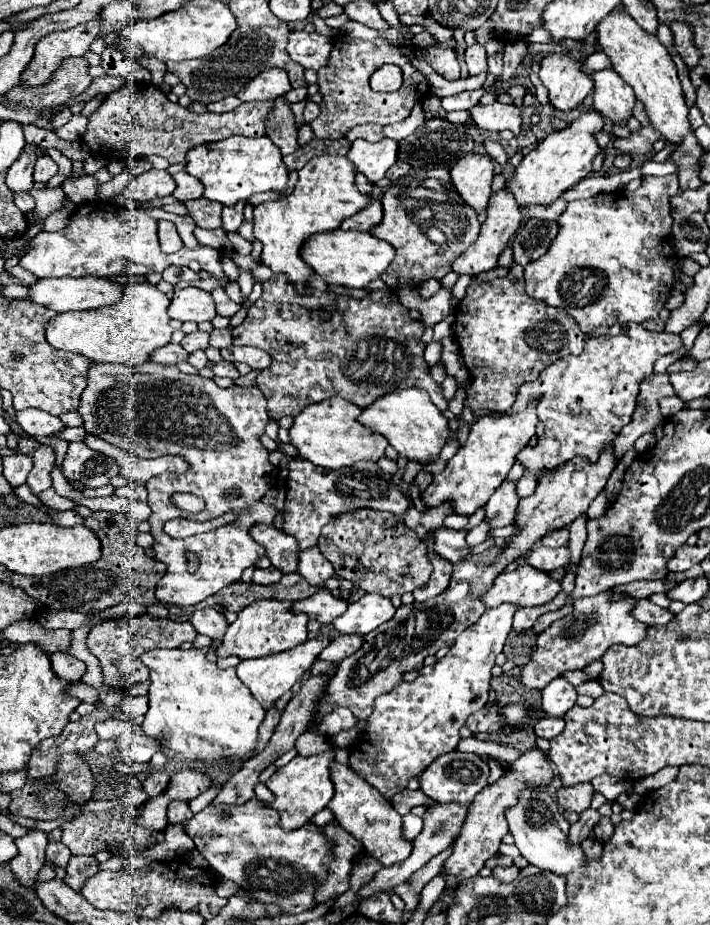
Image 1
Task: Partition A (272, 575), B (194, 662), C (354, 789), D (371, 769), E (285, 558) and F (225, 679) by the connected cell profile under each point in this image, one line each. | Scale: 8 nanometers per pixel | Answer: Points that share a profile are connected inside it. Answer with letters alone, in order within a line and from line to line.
A
B F
C
D
E

